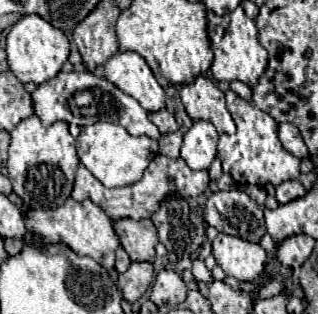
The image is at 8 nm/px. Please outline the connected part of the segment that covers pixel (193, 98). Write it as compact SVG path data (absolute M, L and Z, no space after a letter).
M197 77L193 83L183 85L179 89L179 95L187 115L193 121L197 119L211 121L217 127L219 135L235 131L233 117L225 105L225 95L209 77Z

